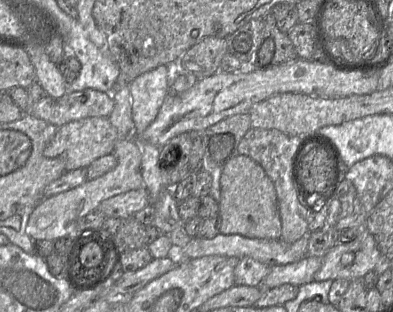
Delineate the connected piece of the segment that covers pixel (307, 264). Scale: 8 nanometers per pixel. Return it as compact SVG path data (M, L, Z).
M309 255L297 262L270 266L270 272L264 277L260 287L263 289L270 289L280 286L282 284L292 284L301 286L306 283L314 281L314 274L320 269L323 264L323 255Z

